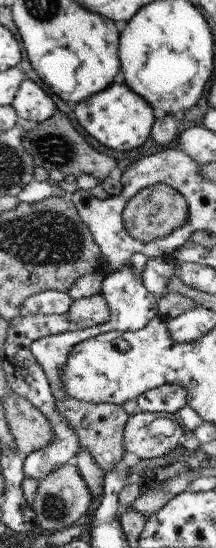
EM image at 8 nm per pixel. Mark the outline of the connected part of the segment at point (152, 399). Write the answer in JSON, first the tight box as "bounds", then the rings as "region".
{"bounds":[137,384,187,414],"region":[[[165,384],[149,389],[137,397],[140,411],[153,414],[176,414],[187,406],[187,390],[179,384]]]}

